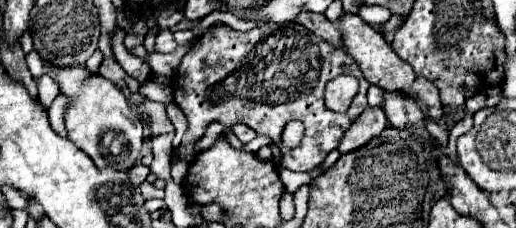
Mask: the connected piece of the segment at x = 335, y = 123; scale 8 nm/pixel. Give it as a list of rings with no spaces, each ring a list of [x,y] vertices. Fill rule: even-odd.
[[[298,22],[268,24],[250,32],[216,24],[196,40],[176,72],[174,102],[188,118],[188,130],[177,147],[179,157],[188,161],[195,155],[194,145],[208,122],[220,120],[224,126],[242,122],[256,134],[272,138],[274,146],[280,148],[280,164],[284,168],[306,172],[322,164],[326,154],[338,148],[344,132],[366,110],[368,88],[370,82],[342,48],[322,40]],[[340,74],[352,74],[360,80],[354,102],[342,114],[324,106],[324,86]],[[288,120],[302,120],[306,126],[304,138],[296,148],[284,148],[280,144],[280,134]]]

